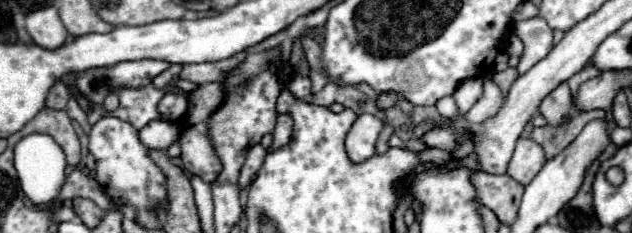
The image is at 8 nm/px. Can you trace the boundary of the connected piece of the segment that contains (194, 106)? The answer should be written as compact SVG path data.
M209 83L201 85L197 91L191 95L191 105L187 113L189 125L199 125L211 117L215 109L223 105L223 83Z

